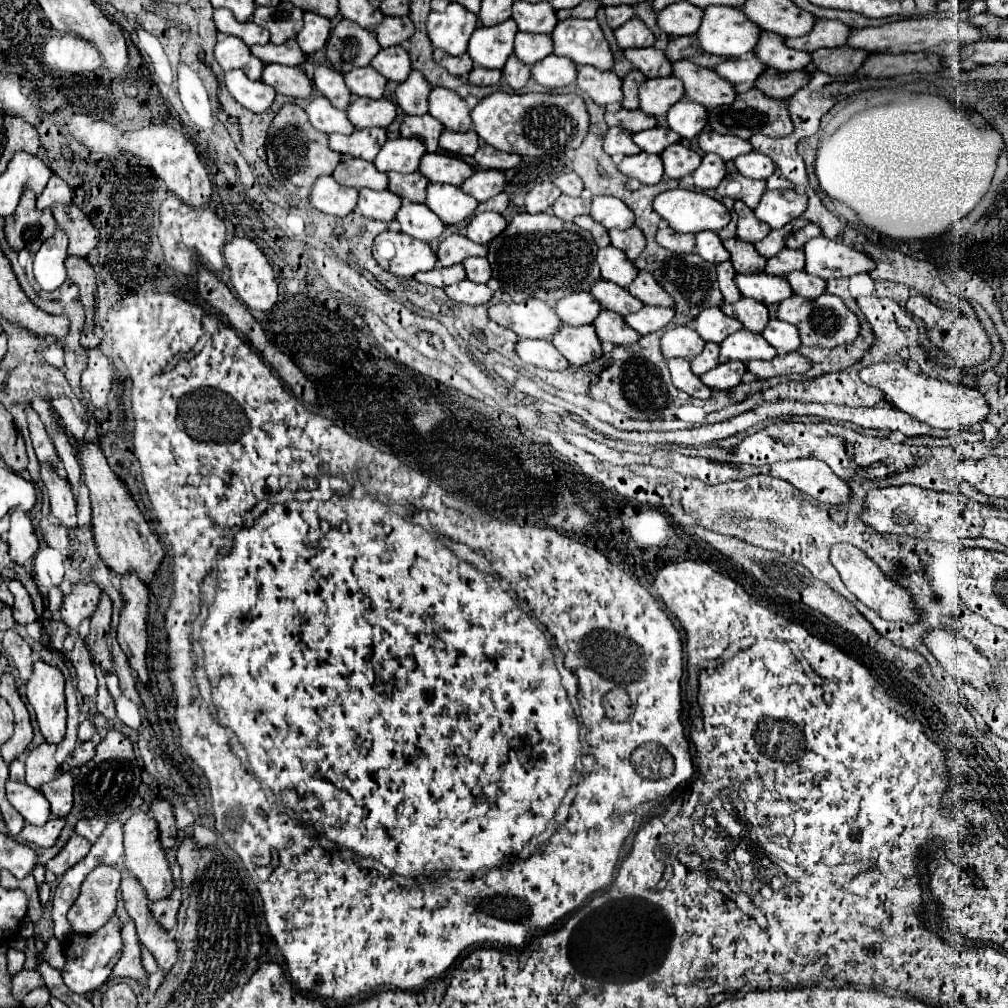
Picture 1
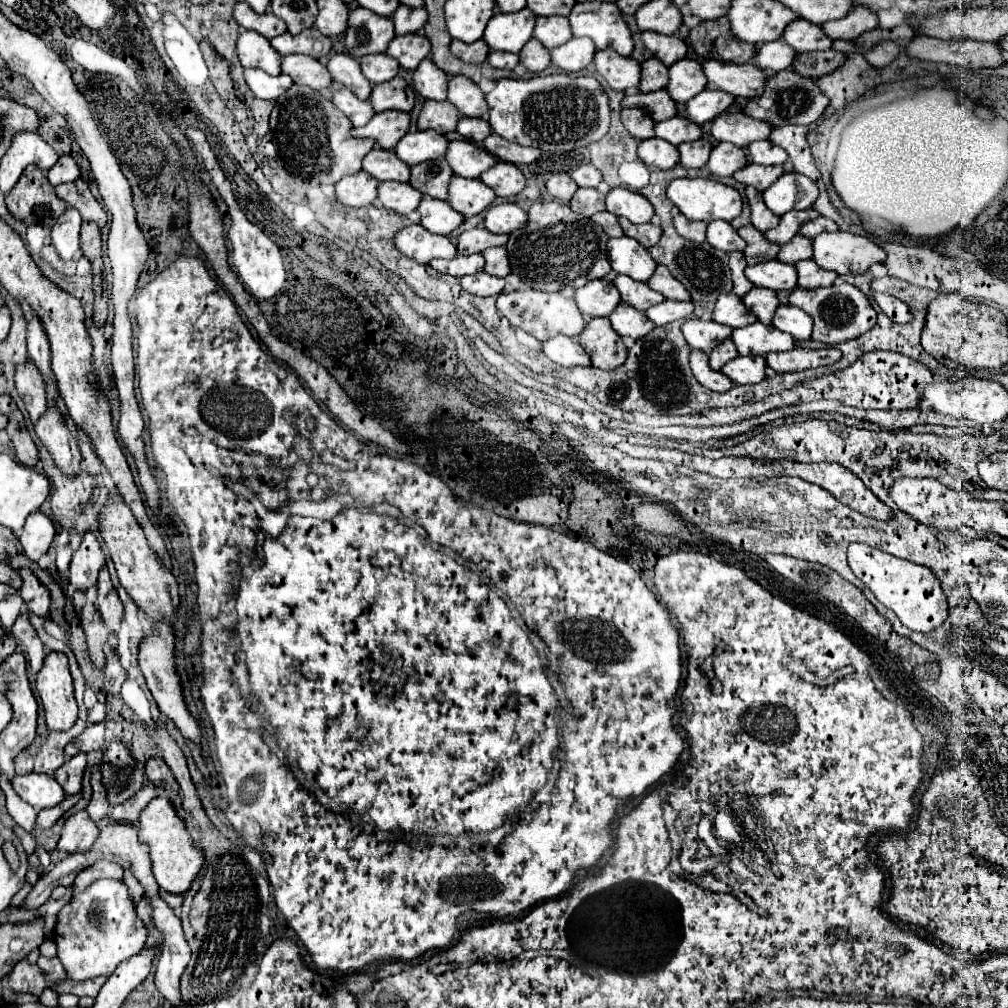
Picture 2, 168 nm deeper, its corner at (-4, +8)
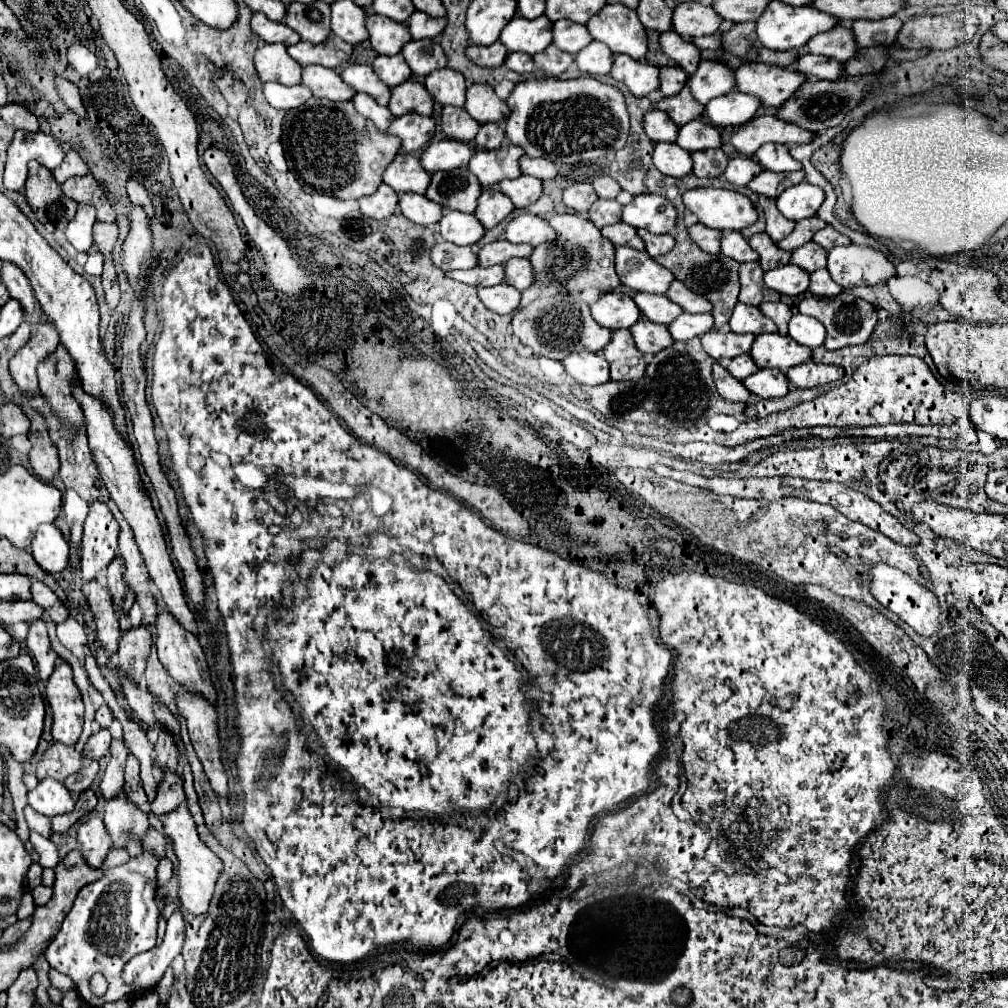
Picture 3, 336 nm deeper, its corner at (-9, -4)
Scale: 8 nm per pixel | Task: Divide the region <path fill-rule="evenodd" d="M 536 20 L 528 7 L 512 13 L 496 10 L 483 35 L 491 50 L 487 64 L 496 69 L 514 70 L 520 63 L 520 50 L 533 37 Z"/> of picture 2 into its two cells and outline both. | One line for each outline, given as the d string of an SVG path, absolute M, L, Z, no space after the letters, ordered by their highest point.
M528 7L512 13L496 10L488 21L483 40L491 51L519 53L533 37L536 20Z
M490 51L487 64L496 69L514 70L514 67L520 63L519 53Z

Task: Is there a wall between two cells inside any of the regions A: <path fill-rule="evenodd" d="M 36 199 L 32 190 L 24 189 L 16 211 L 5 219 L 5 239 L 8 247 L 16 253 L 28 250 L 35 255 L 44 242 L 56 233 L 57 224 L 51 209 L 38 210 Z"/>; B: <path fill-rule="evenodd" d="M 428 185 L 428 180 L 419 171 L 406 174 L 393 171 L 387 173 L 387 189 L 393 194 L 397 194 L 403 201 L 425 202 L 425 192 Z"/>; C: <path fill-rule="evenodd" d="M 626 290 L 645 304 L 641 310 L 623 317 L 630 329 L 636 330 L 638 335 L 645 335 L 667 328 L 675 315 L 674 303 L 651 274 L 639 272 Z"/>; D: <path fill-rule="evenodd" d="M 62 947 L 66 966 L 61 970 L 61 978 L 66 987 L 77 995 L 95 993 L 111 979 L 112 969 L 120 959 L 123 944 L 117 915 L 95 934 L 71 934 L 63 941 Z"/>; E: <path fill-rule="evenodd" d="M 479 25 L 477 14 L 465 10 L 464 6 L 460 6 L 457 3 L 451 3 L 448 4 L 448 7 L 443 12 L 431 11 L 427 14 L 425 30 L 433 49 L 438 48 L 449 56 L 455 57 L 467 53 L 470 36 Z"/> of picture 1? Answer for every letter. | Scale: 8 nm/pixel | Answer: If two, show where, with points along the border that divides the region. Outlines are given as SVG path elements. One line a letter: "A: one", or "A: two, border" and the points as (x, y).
A: one
B: one
C: two, border (645, 305), (659, 306), (672, 307)
D: one
E: one

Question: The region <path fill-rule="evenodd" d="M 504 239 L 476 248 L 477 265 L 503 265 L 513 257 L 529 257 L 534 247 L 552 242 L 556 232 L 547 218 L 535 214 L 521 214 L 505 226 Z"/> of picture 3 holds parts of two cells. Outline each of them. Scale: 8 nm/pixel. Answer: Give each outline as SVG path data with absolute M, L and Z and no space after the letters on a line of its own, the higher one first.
M521 214L505 226L504 239L512 244L525 243L537 247L545 242L552 242L556 232L547 218L535 214Z
M499 239L476 248L477 265L481 267L503 265L513 257L529 257L533 248L530 244L512 244L506 239Z

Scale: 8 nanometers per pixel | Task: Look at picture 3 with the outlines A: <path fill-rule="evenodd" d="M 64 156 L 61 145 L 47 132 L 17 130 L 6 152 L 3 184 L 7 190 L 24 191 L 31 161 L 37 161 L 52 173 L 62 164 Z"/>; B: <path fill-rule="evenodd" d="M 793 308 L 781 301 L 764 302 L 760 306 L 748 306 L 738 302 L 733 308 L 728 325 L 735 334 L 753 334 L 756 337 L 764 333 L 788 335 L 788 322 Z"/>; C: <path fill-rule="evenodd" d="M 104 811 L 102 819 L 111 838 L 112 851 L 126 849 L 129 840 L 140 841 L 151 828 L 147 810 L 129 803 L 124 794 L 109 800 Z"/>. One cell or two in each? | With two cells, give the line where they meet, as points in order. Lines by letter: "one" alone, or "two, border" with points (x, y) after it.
A: one
B: two, border (758, 307), (772, 321), (776, 327), (776, 332)
C: one

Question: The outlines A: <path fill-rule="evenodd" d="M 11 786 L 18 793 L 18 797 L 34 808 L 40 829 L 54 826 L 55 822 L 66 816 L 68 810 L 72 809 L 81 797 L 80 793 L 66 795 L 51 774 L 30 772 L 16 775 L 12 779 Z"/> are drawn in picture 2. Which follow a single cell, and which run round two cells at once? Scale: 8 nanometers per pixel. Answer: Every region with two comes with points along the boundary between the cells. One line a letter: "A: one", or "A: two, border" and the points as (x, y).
A: two, border (67, 795), (56, 805), (39, 809), (36, 812)

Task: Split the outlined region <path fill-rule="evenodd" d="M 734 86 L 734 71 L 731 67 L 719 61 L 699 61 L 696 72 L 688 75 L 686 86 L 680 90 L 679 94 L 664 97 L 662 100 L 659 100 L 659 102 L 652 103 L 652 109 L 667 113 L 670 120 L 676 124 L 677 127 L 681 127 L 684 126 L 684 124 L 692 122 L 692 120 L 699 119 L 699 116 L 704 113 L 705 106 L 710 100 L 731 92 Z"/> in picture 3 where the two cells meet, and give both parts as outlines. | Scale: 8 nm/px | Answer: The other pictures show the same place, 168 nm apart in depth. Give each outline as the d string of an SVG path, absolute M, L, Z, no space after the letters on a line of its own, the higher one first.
M699 61L696 72L688 75L686 85L693 99L706 106L710 100L734 89L734 71L719 61Z
M686 85L679 94L664 97L659 102L652 103L652 109L667 113L670 120L677 127L681 127L692 122L692 120L699 119L699 116L705 111L705 106L693 99L693 95Z

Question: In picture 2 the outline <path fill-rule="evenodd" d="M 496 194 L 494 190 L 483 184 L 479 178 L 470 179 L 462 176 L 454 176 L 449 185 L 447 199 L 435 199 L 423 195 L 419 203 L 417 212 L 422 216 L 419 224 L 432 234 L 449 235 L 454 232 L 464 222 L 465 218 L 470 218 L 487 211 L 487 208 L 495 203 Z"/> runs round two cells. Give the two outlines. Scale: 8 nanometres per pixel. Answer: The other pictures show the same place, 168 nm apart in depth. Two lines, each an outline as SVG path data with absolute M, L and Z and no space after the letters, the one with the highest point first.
M454 176L450 182L447 202L465 218L487 211L495 199L494 190L483 184L480 177L470 179Z
M423 195L417 212L422 216L419 224L432 234L449 235L465 220L465 216L447 202L447 199L435 199Z

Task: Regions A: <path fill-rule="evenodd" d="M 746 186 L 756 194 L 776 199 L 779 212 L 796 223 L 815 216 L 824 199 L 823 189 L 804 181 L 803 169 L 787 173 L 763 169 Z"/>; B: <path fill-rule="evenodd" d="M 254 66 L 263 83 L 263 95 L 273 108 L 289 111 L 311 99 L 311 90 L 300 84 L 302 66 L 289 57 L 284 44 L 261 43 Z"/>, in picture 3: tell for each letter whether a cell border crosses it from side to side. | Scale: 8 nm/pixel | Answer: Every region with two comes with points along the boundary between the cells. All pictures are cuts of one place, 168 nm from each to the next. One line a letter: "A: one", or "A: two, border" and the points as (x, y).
A: two, border (803, 181), (787, 187), (775, 198)
B: two, border (263, 83), (265, 81), (276, 81), (284, 85), (299, 84)

